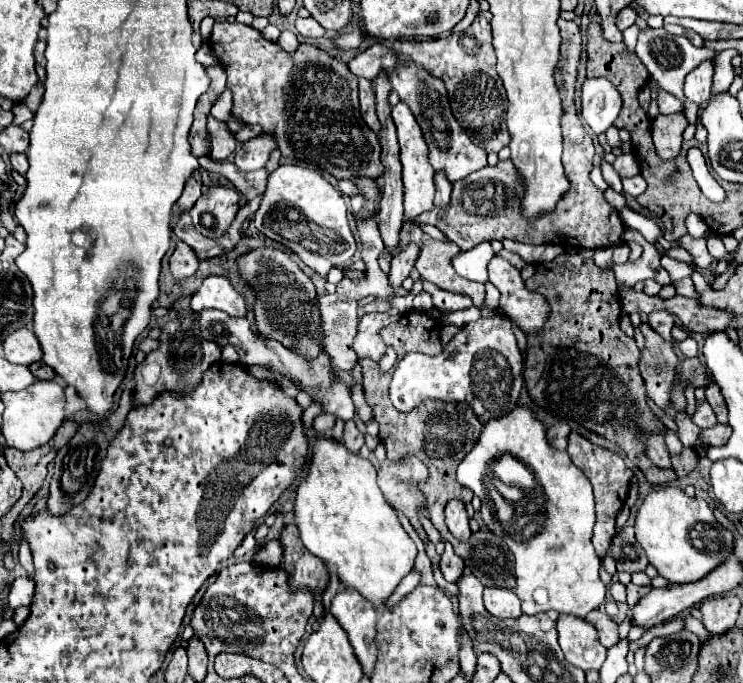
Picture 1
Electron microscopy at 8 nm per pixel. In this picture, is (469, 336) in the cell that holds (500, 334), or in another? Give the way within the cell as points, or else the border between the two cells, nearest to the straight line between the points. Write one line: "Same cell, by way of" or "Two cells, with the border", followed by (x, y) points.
Same cell, by way of (485, 340)

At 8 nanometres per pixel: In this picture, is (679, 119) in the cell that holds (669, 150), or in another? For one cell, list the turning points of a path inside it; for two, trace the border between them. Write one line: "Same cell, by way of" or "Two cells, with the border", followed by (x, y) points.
Same cell, by way of (673, 154)

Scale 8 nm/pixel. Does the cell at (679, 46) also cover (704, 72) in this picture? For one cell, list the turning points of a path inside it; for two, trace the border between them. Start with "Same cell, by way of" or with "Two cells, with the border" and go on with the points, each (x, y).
Two cells, with the border (701, 108), (695, 103), (690, 103), (684, 97), (684, 79), (701, 62), (712, 61)

